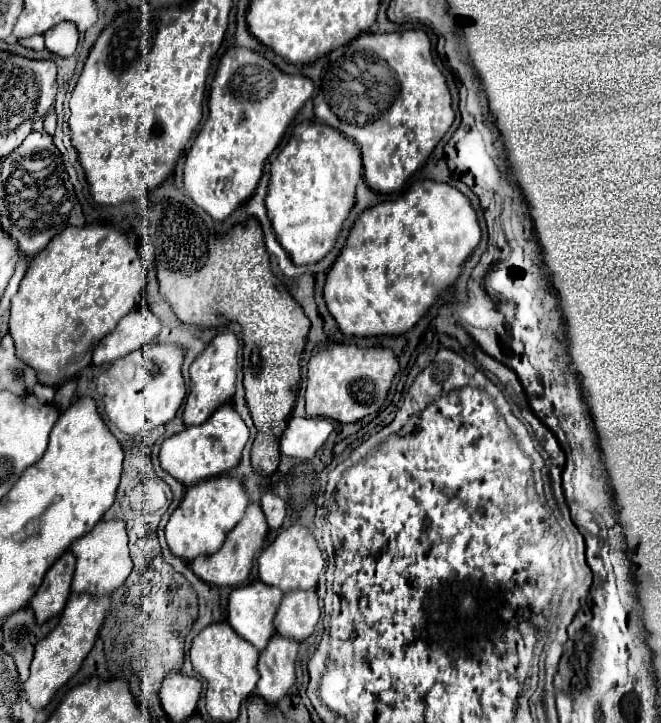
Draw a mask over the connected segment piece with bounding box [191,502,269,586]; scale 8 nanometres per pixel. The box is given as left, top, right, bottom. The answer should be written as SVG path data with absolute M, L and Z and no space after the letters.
M251 502L245 510L245 516L241 522L237 522L237 526L229 532L227 536L227 542L223 544L223 548L213 554L213 556L199 556L191 562L191 568L193 572L207 584L215 584L215 586L235 586L235 584L241 584L249 572L251 572L251 566L253 566L253 560L255 560L255 554L261 550L263 546L263 540L267 536L267 522L265 522L265 514L261 510L261 506L257 502Z

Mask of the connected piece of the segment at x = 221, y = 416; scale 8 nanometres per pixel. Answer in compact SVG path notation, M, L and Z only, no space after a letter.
M223 404L221 408L217 408L217 412L213 412L207 422L199 426L189 426L183 432L167 438L159 450L159 464L169 476L185 486L191 486L199 480L233 470L241 460L241 450L245 448L247 440L249 428L241 420L241 416L235 412L233 404Z

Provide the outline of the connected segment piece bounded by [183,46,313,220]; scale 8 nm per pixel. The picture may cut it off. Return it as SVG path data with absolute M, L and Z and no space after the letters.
M231 48L221 58L217 74L211 82L209 116L199 130L191 150L185 156L185 192L199 204L213 220L225 220L239 204L249 200L263 174L263 164L279 146L285 130L295 120L303 104L313 96L313 82L305 76L289 76L275 68L269 60L249 48Z

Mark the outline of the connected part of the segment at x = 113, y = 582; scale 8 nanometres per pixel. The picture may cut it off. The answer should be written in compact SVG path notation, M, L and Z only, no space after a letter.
M101 520L91 532L81 536L71 546L77 564L75 564L75 576L71 582L73 592L87 592L91 596L105 596L115 592L131 574L133 562L129 558L127 548L127 532L123 520Z

